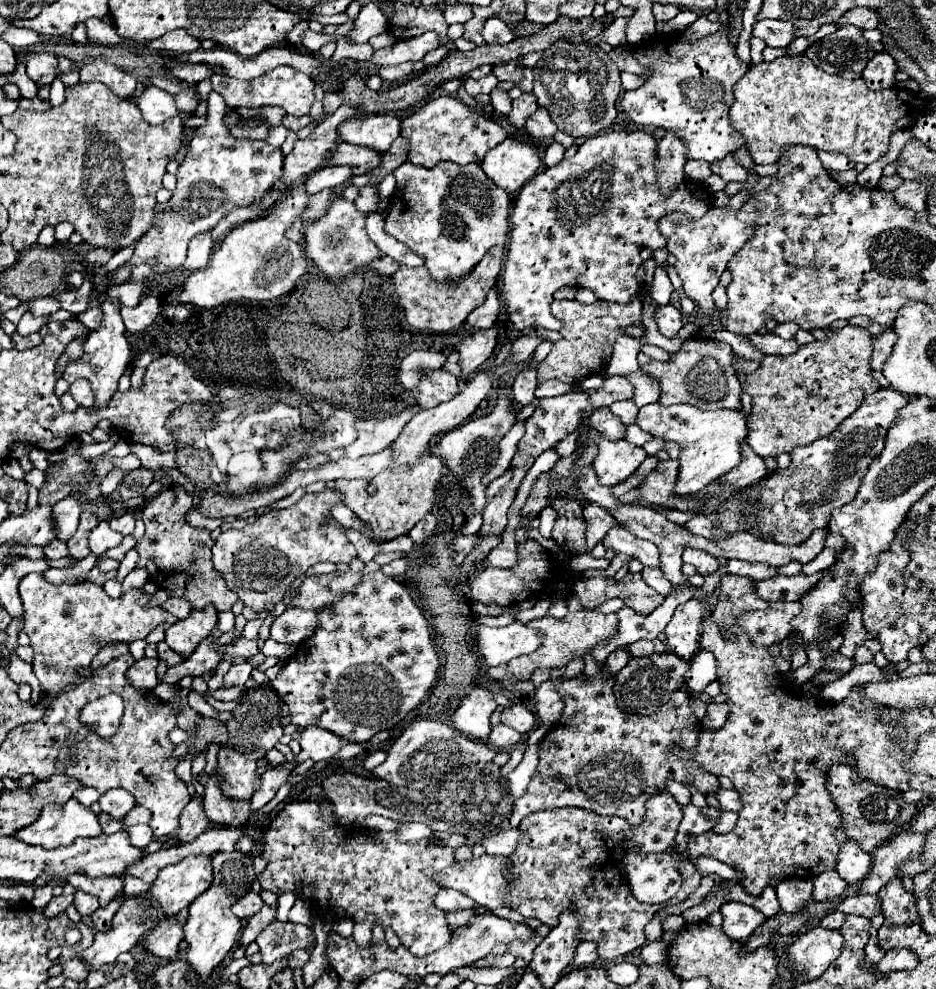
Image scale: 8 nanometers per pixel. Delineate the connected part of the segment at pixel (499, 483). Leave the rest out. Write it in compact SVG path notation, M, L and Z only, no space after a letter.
M506 470L502 476L494 478L494 480L488 484L488 488L486 488L486 500L490 502L490 498L492 498L500 488L506 488L506 484L510 484L510 480L512 480L512 476L510 476L508 470Z

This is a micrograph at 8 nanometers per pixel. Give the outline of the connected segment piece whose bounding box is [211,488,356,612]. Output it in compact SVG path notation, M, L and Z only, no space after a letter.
M326 488L318 494L304 494L290 508L268 510L240 530L222 532L211 549L214 568L248 608L262 612L266 604L282 602L290 584L310 566L318 562L350 564L356 558L354 546L344 534L346 528L332 518L330 510L338 504L342 504L340 490Z

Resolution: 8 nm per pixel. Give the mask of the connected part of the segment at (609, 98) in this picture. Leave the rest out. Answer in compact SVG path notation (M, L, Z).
M556 42L534 66L534 94L538 106L550 112L560 132L572 138L598 136L612 126L618 114L616 98L620 94L620 70L614 58L600 46Z

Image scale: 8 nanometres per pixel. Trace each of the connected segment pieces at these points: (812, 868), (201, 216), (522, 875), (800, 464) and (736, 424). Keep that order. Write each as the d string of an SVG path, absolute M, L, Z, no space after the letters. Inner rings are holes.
M734 574L722 576L722 582L720 582L720 590L722 590L722 592L718 594L716 608L714 608L714 610L710 612L710 616L704 620L704 624L702 624L702 636L700 636L700 646L702 646L704 650L710 650L710 652L714 654L716 662L718 662L718 680L722 682L722 692L728 696L728 704L730 704L728 722L726 722L722 728L718 728L718 730L700 732L700 734L698 734L698 746L696 746L694 750L684 752L684 750L678 750L678 748L676 748L674 754L680 756L680 758L696 760L700 766L704 766L710 774L716 777L725 776L732 780L734 790L736 790L736 792L740 794L740 798L742 798L742 810L740 810L738 824L736 824L734 830L728 832L728 834L716 834L716 832L710 830L710 832L704 832L704 834L700 834L700 836L692 838L690 844L688 844L688 852L690 852L690 854L712 856L712 858L716 858L716 860L720 860L720 862L732 866L732 868L740 874L738 884L740 884L748 894L756 896L756 894L762 894L762 890L764 890L772 880L782 882L784 878L790 878L790 876L794 876L794 878L814 878L814 876L818 876L818 874L822 874L822 872L826 872L826 870L834 870L834 868L836 868L836 860L838 860L840 846L842 846L844 842L848 842L850 838L846 836L846 830L844 830L844 826L842 826L842 816L840 816L840 812L836 810L836 806L834 806L834 802L832 802L832 796L830 796L830 792L828 792L828 788L826 788L826 776L828 776L828 768L830 768L832 764L844 764L844 762L846 762L846 764L852 764L852 766L856 766L856 770L858 770L860 775L874 784L892 790L906 792L906 790L910 788L910 776L912 776L912 774L910 774L910 770L906 770L902 764L904 764L906 756L912 754L914 748L908 748L908 746L896 748L896 744L888 738L890 724L880 724L880 722L876 720L876 712L874 712L876 706L868 706L868 702L860 702L860 698L856 698L856 688L852 688L852 692L850 692L850 696L846 696L846 700L834 704L834 702L824 702L824 700L820 700L820 698L804 700L804 698L800 698L802 694L796 694L796 692L792 692L792 690L786 690L786 686L774 686L774 684L772 684L772 682L782 682L784 678L782 678L780 672L776 672L776 662L772 660L770 648L766 648L766 646L762 646L762 648L754 646L754 644L750 642L748 634L746 634L746 632L742 630L742 626L738 624L738 616L742 616L742 614L746 614L746 612L750 612L750 610L764 608L764 606L768 608L768 602L764 602L762 598L756 598L756 594L750 592L750 582L752 582L752 580L750 580L750 578L744 578L744 576L734 576ZM728 622L732 622L734 632L736 632L736 642L732 642L732 644L726 644L726 642L724 642L724 636L720 634L720 626L726 626Z
M212 90L208 96L208 122L196 128L188 154L176 174L178 186L172 192L170 202L158 206L158 218L136 244L134 256L128 262L130 266L156 258L156 272L176 270L186 258L186 248L192 236L212 230L232 208L248 206L252 200L262 198L262 194L282 176L282 150L268 142L234 140L222 122L224 108L224 98Z
M666 790L656 794L656 800L648 802L648 814L646 820L640 826L632 826L622 818L616 816L602 816L594 810L586 810L586 808L554 808L554 810L540 810L534 814L528 814L522 822L520 822L520 830L522 830L522 840L518 850L510 856L514 870L516 870L516 886L512 892L512 898L516 898L516 906L512 906L514 910L518 910L524 918L538 918L542 924L546 926L556 926L560 910L568 910L568 906L572 906L572 902L576 902L576 908L580 910L580 940L594 940L598 942L598 954L600 958L612 960L612 958L620 958L636 948L640 948L646 942L644 936L644 926L652 920L654 912L658 912L660 908L668 906L668 904L680 904L684 902L700 884L700 874L696 874L696 868L692 864L680 864L680 872L682 872L682 888L676 894L674 900L668 900L666 904L640 904L636 902L636 898L632 898L630 890L628 890L628 880L624 874L624 866L622 866L622 858L624 858L624 848L628 850L628 846L640 846L642 854L650 854L650 852L664 852L668 848L672 848L676 830L682 822L682 810L678 806L678 802L674 800L674 796Z
M880 388L868 394L862 406L846 418L830 436L824 436L810 446L792 450L792 464L772 476L756 482L744 494L736 494L720 508L718 526L724 532L752 532L756 538L768 538L780 544L804 542L808 534L826 528L830 512L840 508L856 496L868 464L884 448L888 428L900 420L900 410L908 404L910 396L892 388ZM756 502L756 506L754 506Z
M648 404L640 408L636 424L642 430L648 430L656 438L672 440L682 446L680 452L680 474L676 482L676 492L696 494L734 466L742 462L742 442L748 438L748 416L742 410L716 410L700 412L688 404L676 404L670 408L660 408L660 404Z

